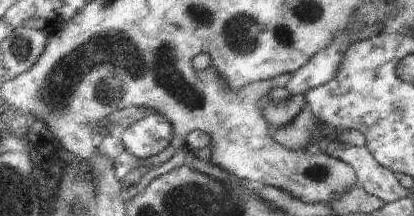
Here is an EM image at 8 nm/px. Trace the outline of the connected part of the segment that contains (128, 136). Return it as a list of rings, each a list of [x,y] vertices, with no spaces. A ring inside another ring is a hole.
[[[152,113],[119,132],[126,150],[138,159],[152,158],[173,143],[172,125],[160,113]]]

